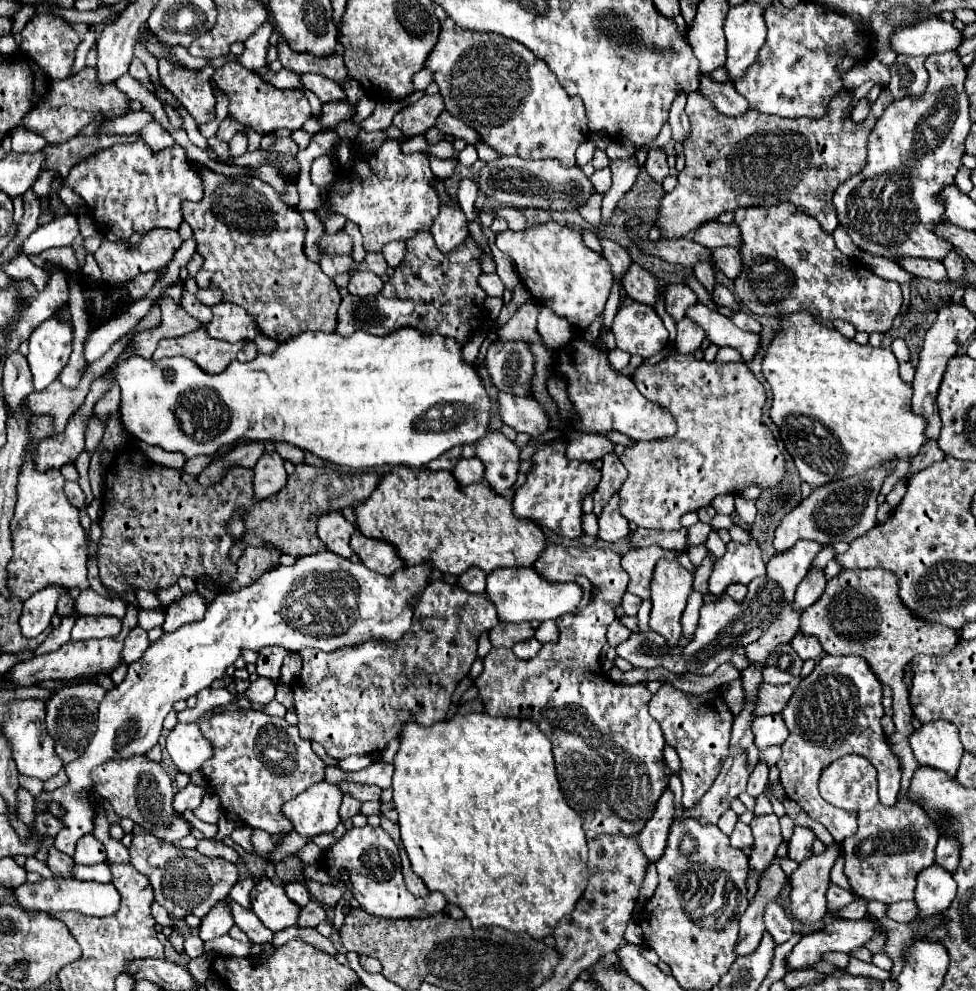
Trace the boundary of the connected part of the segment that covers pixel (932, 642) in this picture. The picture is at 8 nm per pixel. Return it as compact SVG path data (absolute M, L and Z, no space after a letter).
M842 569L840 575L828 579L820 599L802 611L800 633L818 637L828 655L860 655L862 659L866 659L878 681L894 691L892 707L896 733L890 737L890 749L902 761L900 793L906 795L910 777L920 763L914 761L914 753L908 745L908 737L914 727L910 725L912 709L908 703L908 687L902 681L904 669L914 655L950 653L960 641L960 635L942 623L928 623L906 609L898 595L898 575L890 573L888 569Z

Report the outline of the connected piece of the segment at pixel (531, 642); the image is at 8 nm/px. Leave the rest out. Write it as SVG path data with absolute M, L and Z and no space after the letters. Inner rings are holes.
M532 637L532 639L528 639L528 641L520 641L520 643L516 643L514 647L512 647L512 651L516 653L516 657L520 657L520 659L532 659L538 651L540 651L540 643Z

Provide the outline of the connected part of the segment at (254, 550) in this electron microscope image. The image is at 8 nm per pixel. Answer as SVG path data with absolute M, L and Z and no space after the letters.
M246 547L242 559L238 565L238 577L226 591L238 591L250 583L254 583L262 573L276 567L280 553L276 549L264 549L264 547Z

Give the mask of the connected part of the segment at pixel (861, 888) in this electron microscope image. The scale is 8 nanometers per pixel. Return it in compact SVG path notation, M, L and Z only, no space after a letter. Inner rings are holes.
M846 755L846 757L834 761L832 765L828 765L820 775L818 789L820 789L820 795L834 807L842 807L846 811L858 813L858 833L854 833L854 837L848 837L842 843L844 859L846 859L844 875L848 877L852 893L862 899L880 901L884 905L912 899L914 887L916 887L916 875L934 863L934 849L938 843L938 829L934 829L934 825L930 825L930 819L926 817L926 813L922 813L922 807L918 803L912 803L906 799L900 799L892 807L882 807L882 803L878 801L876 769L872 767L872 763L868 759L864 759L860 755Z

